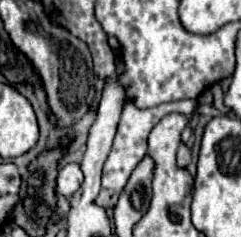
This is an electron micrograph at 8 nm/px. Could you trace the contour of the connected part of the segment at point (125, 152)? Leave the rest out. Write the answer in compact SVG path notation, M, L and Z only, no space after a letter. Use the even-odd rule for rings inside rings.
M178 100L178 102L172 102L172 104L160 104L160 106L154 106L154 108L144 108L144 110L140 110L132 102L128 102L124 106L124 112L122 112L122 118L120 118L120 124L118 124L118 132L114 136L114 144L112 144L110 156L108 156L108 160L104 164L102 188L100 188L100 194L96 198L96 204L100 204L102 208L114 208L116 206L118 196L124 190L124 184L128 182L128 176L132 174L136 164L146 154L150 130L160 122L162 116L172 114L172 112L178 112L178 114L184 114L184 116L192 116L194 108L196 108L196 100Z

